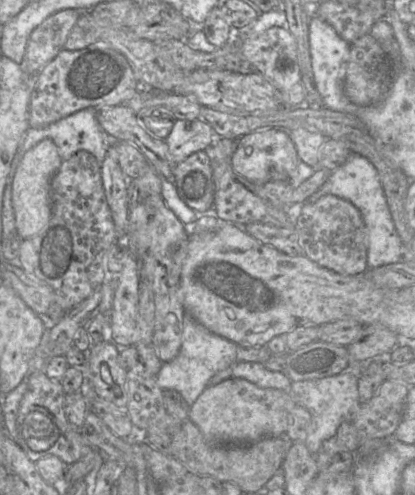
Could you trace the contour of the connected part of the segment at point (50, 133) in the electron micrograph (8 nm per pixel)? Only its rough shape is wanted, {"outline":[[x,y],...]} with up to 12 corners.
{"outline":[[97,109],[79,110],[43,128],[29,128],[22,157],[46,138],[62,161],[80,150],[101,165],[113,141]]}

